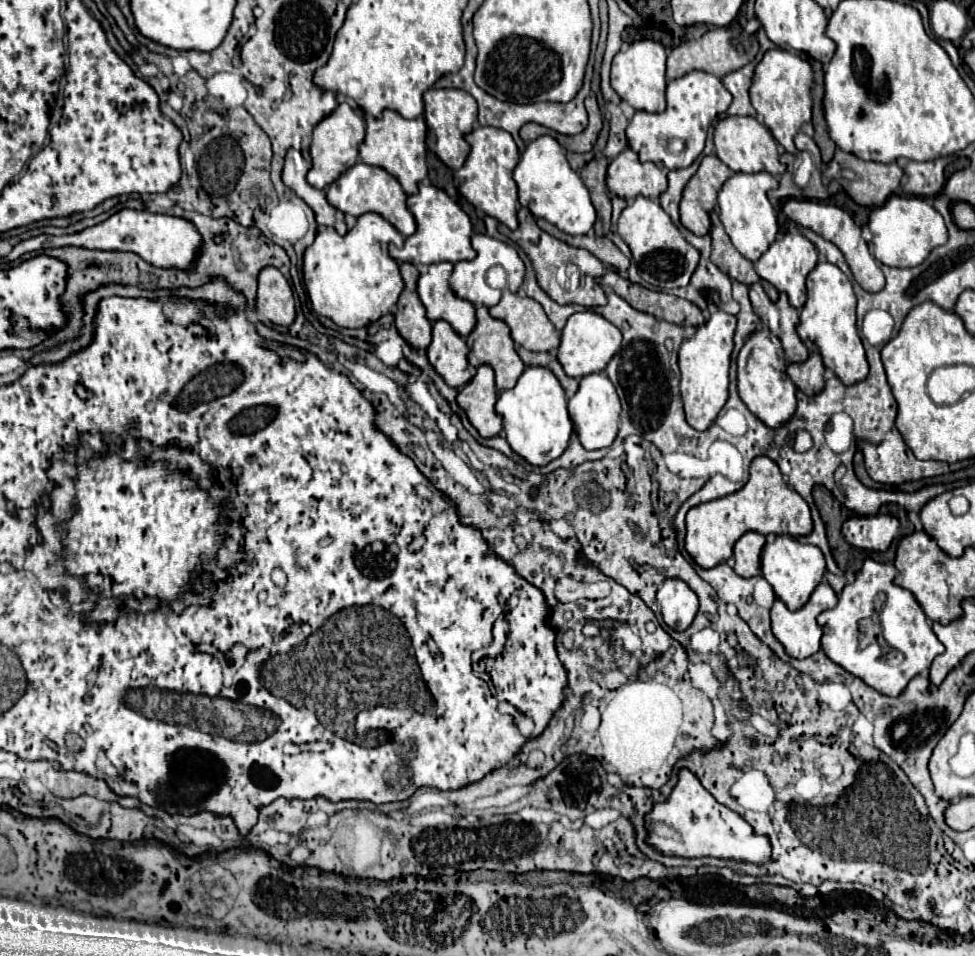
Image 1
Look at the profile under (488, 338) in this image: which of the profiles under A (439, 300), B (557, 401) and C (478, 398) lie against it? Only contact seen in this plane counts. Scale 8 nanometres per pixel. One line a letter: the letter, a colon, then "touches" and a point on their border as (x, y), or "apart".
A: touches (474, 325)
B: touches (516, 381)
C: touches (493, 373)

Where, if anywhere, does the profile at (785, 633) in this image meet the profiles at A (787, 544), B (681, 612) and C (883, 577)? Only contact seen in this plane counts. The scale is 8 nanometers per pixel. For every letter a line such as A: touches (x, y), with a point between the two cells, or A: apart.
A: touches (804, 603)
B: apart
C: touches (818, 623)

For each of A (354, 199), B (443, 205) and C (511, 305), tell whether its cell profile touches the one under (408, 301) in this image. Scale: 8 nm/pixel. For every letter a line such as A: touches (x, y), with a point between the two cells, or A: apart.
A: apart
B: touches (411, 263)
C: apart

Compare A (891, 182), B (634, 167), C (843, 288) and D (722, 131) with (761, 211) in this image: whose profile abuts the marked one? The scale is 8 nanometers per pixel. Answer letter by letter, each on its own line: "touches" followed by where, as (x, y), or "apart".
A: apart
B: apart
C: apart
D: touches (757, 172)

